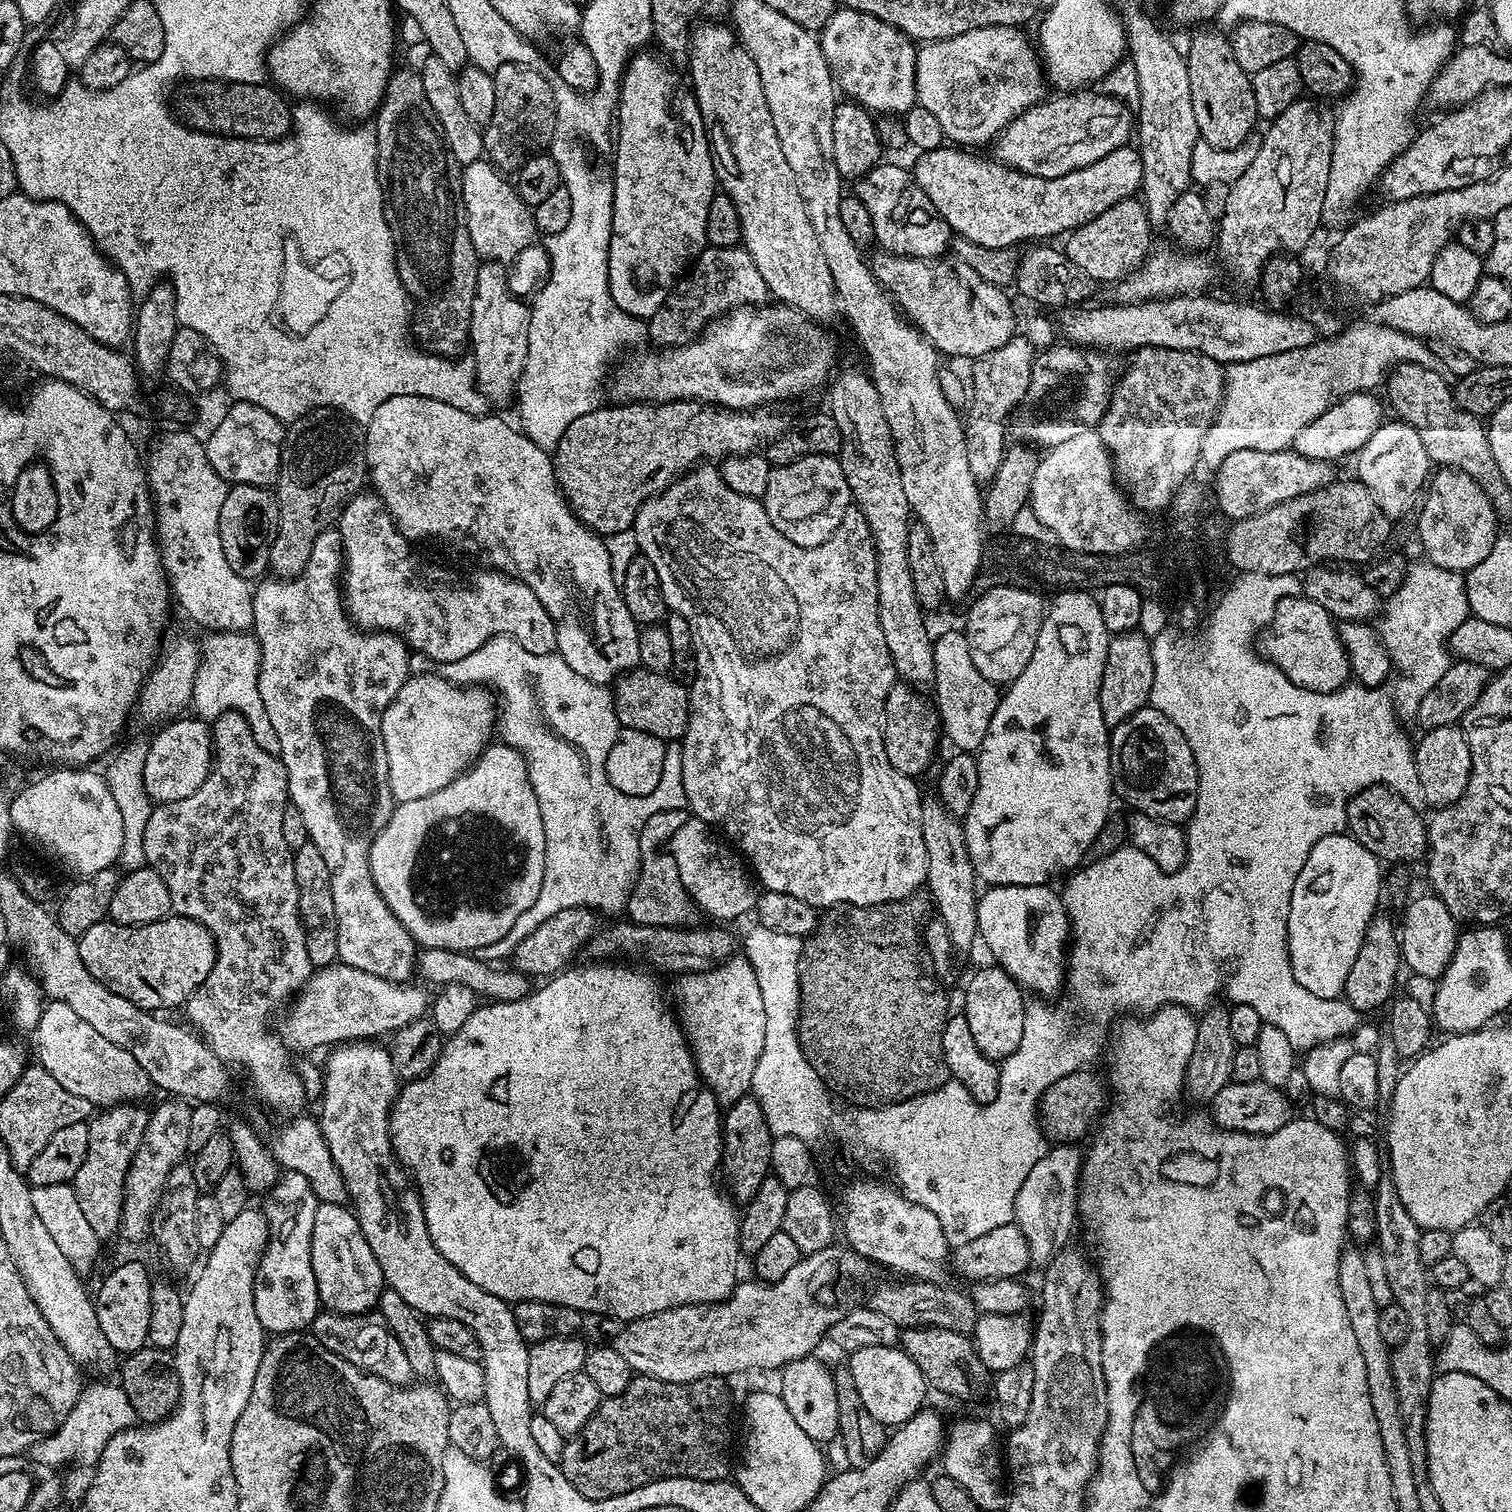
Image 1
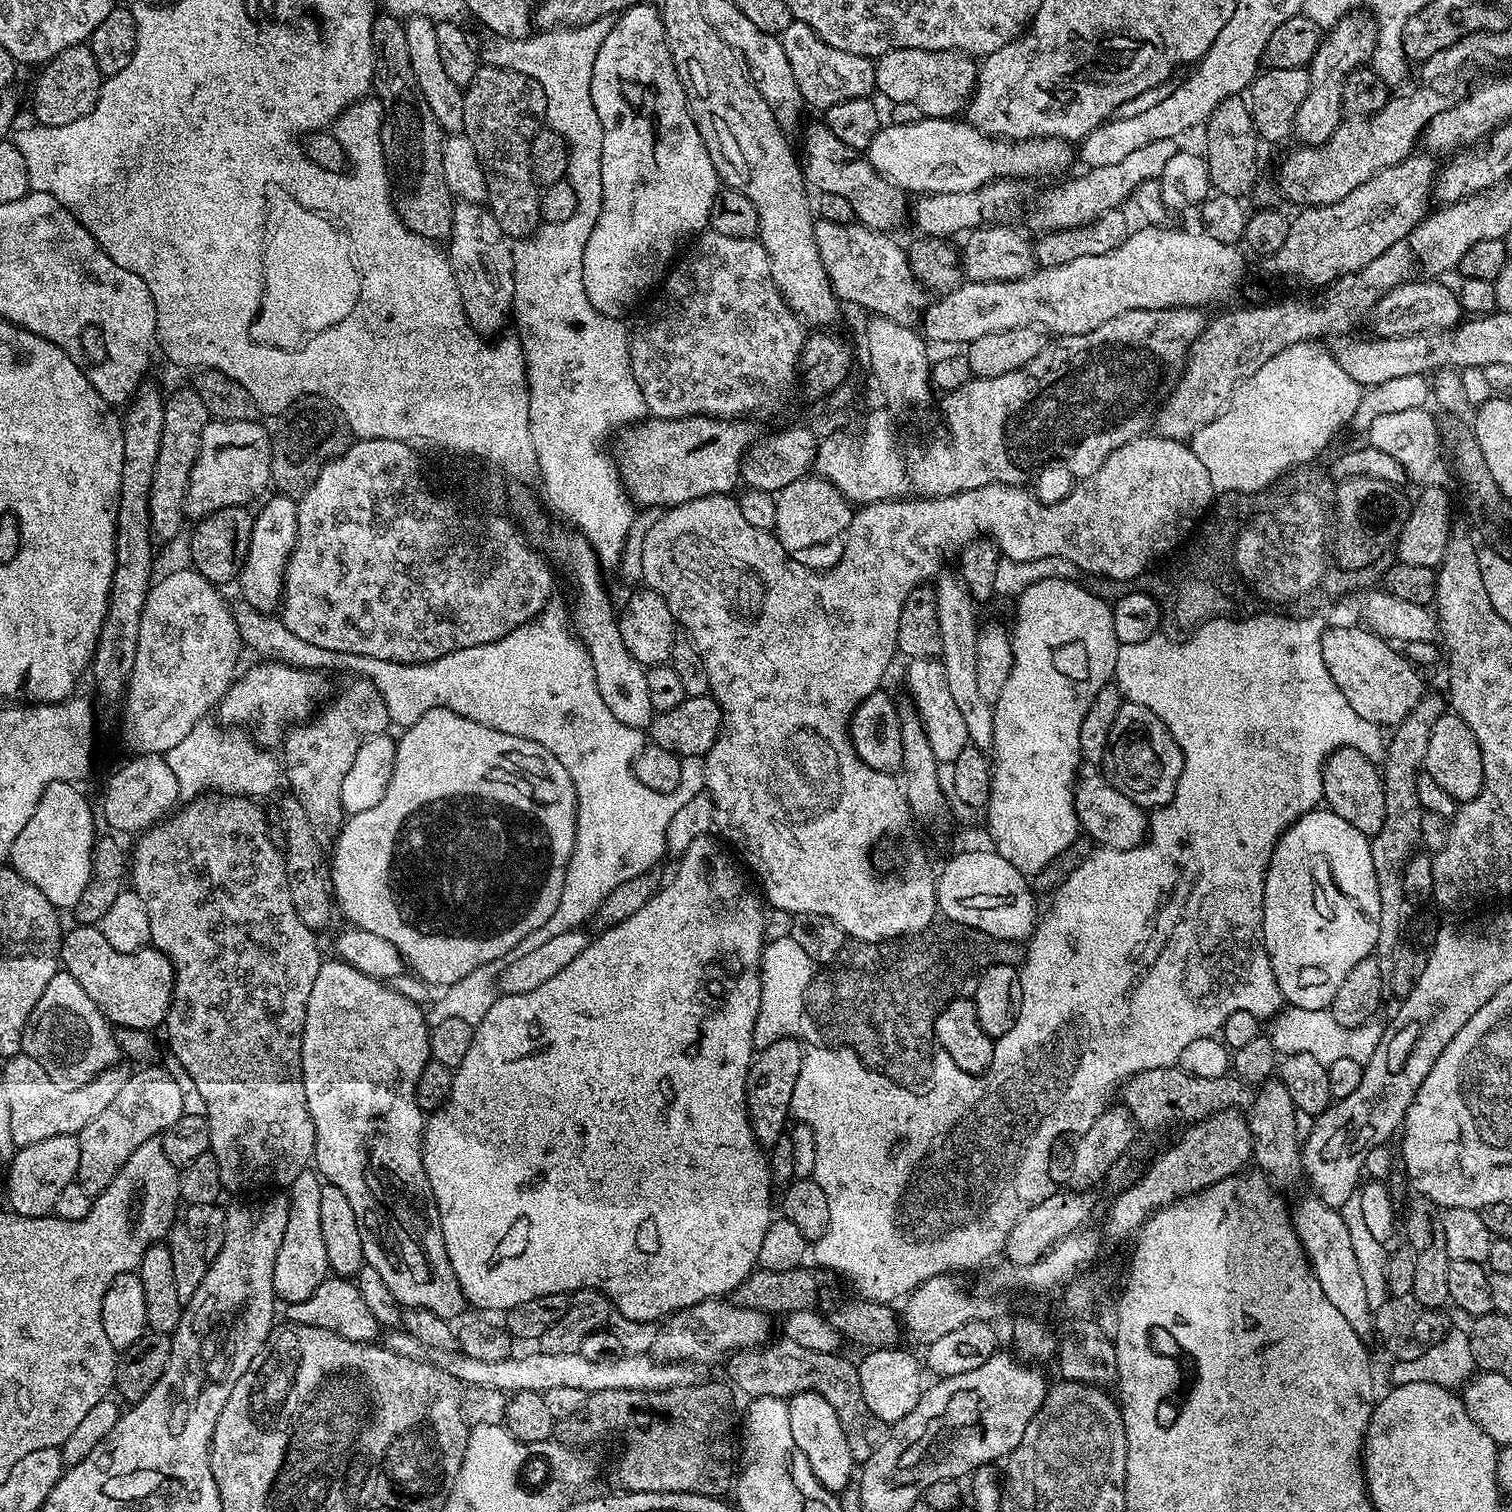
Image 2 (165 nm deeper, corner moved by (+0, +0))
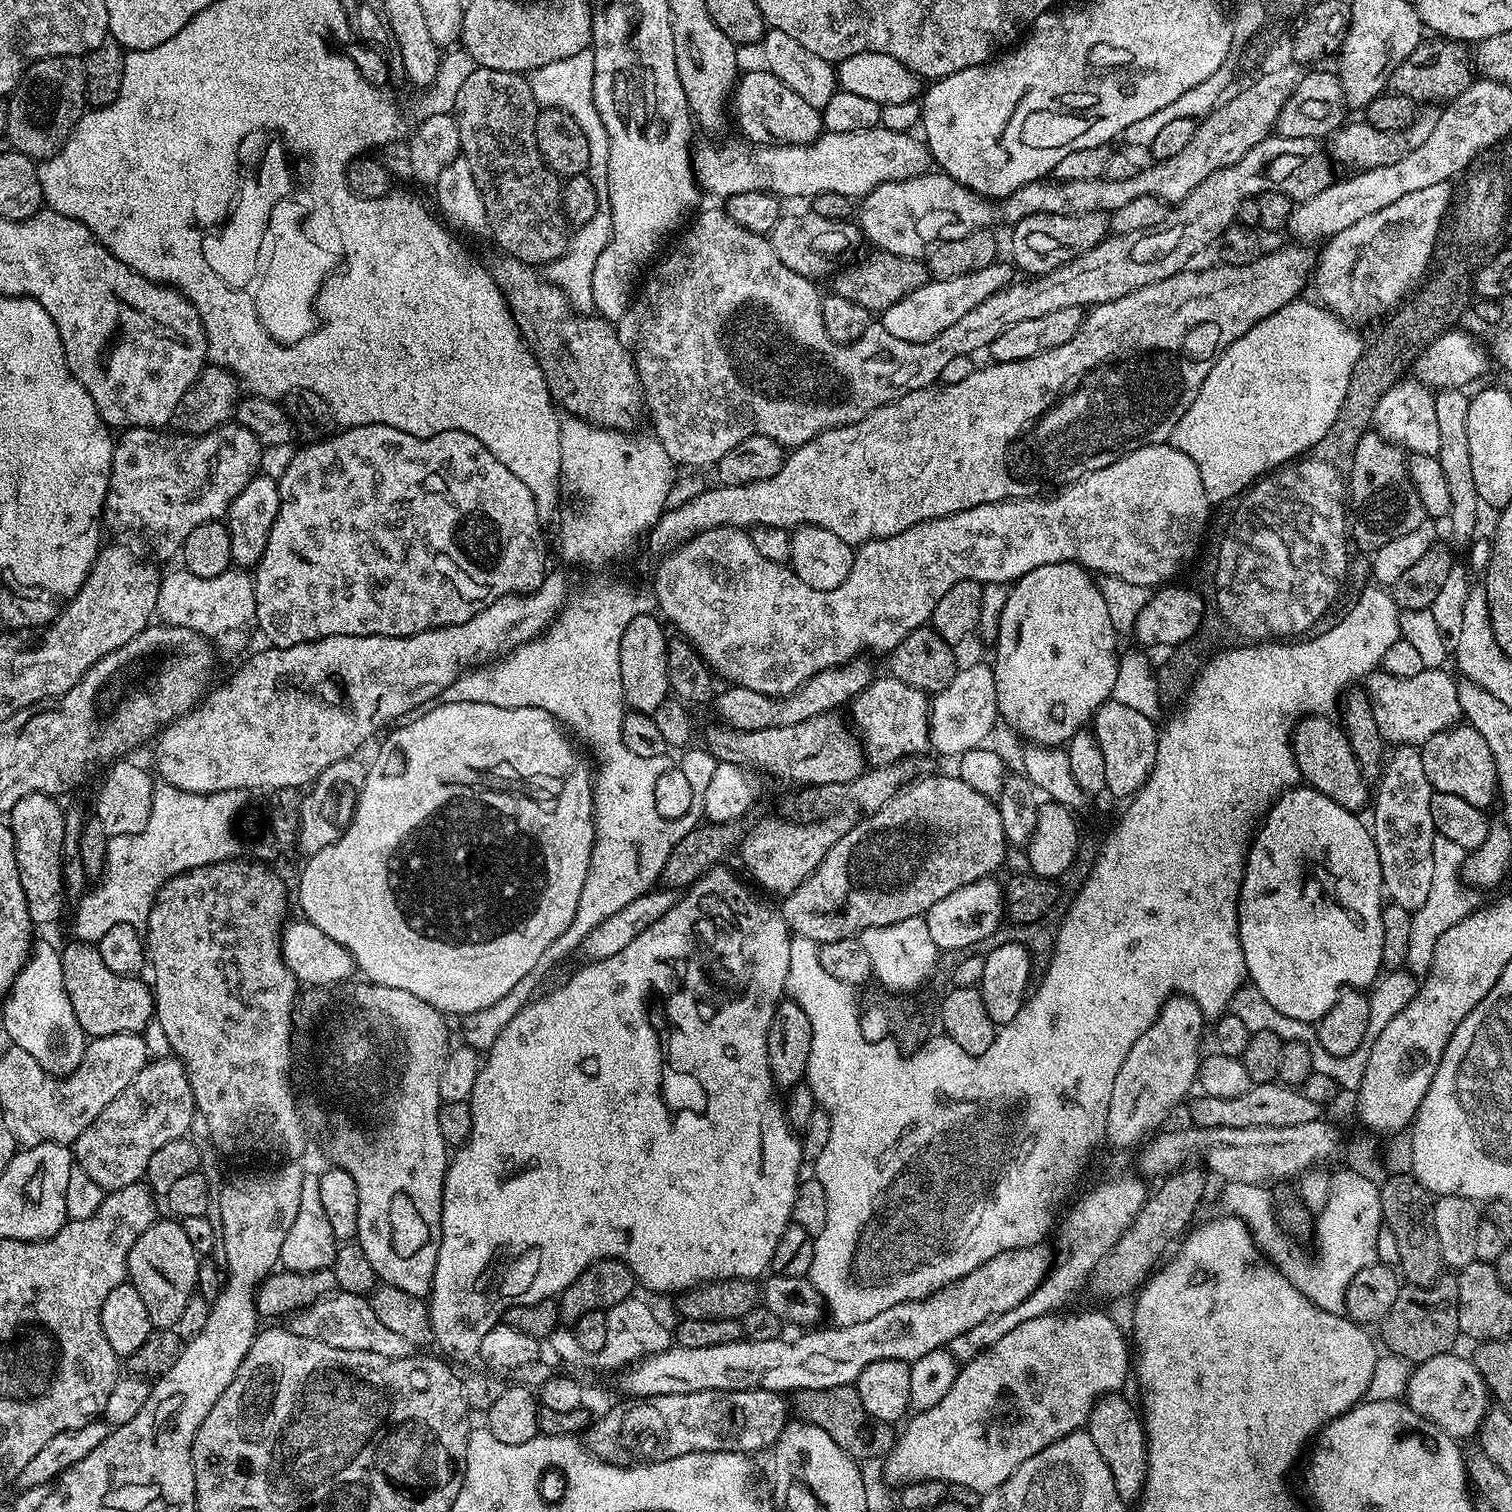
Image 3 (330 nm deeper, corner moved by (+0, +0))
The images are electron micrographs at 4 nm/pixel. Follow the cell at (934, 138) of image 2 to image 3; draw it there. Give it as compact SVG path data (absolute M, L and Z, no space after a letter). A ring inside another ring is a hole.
M885 128L854 130L853 132L824 132L810 144L777 144L753 146L747 142L740 144L700 144L695 145L692 154L692 170L696 174L697 185L705 193L719 198L747 192L771 192L777 197L805 196L811 198L818 194L846 194L862 198L874 186L882 182L898 182L914 178L929 171L930 153L927 144L919 135L912 132L895 132Z

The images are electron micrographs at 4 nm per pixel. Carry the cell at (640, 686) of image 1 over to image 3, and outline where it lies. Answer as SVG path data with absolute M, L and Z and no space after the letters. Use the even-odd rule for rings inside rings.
M868 658L847 660L838 668L827 668L814 674L804 683L802 688L791 692L789 696L766 696L749 688L728 686L715 697L714 709L723 723L738 730L766 730L794 726L798 722L814 720L818 716L826 716L840 710L856 699L862 692L867 692L874 679L872 664ZM724 692L724 693L723 693Z

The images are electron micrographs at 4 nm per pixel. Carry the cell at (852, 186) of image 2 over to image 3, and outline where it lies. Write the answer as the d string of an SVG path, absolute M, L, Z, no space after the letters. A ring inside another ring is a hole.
M759 66L737 79L730 97L731 111L736 111L736 124L745 141L753 146L777 144L810 144L822 135L822 120L818 109L810 106L799 94L794 94L767 67Z

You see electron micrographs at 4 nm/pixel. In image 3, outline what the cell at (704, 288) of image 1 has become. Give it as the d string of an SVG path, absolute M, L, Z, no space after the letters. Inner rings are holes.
M1279 134L1268 136L1262 142L1258 142L1258 146L1254 146L1254 150L1249 150L1243 158L1238 162L1234 162L1234 166L1226 166L1222 170L1214 170L1214 174L1210 174L1210 178L1205 178L1203 182L1198 182L1198 186L1194 186L1194 190L1190 190L1190 194L1186 194L1186 198L1175 205L1169 211L1167 218L1162 222L1158 222L1158 226L1131 232L1125 236L1109 234L1104 237L1102 242L1098 242L1098 246L1086 250L1086 254L1082 254L1078 258L1066 262L1060 268L1044 272L1041 276L1020 278L1024 280L1017 279L1015 282L1005 286L1002 290L990 294L990 298L986 298L986 302L978 302L978 306L974 306L974 310L969 310L967 314L962 314L962 318L958 318L958 322L954 322L954 326L946 326L946 330L942 330L942 334L938 334L926 342L906 342L902 338L894 338L894 334L890 334L890 330L886 330L883 323L872 322L869 323L868 328L854 342L850 342L849 344L834 343L830 338L830 334L826 334L826 326L822 322L822 306L820 305L822 292L819 292L812 285L815 283L810 282L809 277L803 276L802 274L794 274L794 270L782 266L782 262L778 262L778 254L774 254L774 246L768 241L767 235L751 232L742 226L738 226L738 222L734 222L732 218L725 214L723 207L716 206L716 208L708 208L692 225L690 225L691 223L687 225L687 228L689 227L688 233L677 242L676 249L657 266L656 273L645 282L644 289L642 289L642 284L639 291L635 293L634 299L622 314L622 318L615 321L616 336L622 342L625 350L632 356L636 373L640 379L640 386L644 393L643 407L646 409L647 415L648 412L652 415L653 429L651 428L651 431L654 433L656 439L660 441L660 445L666 450L666 454L670 454L673 465L680 466L680 464L689 464L692 467L689 469L692 470L700 470L703 464L715 466L720 463L720 460L726 454L726 450L734 450L734 446L738 446L738 442L742 442L751 436L765 436L771 440L777 440L777 442L784 445L785 449L788 450L799 448L800 445L810 442L815 436L822 434L826 430L840 428L844 424L858 422L863 416L869 416L874 409L886 406L890 402L894 402L914 390L933 387L940 380L942 369L953 358L972 356L976 354L979 348L980 351L987 349L988 345L994 342L994 338L998 338L998 334L1002 330L1014 326L1014 322L1027 322L1029 318L1042 318L1042 314L1054 314L1054 310L1062 310L1063 308L1078 308L1084 310L1089 306L1114 302L1114 298L1126 298L1126 294L1134 294L1134 290L1142 290L1142 286L1150 286L1154 282L1162 282L1174 274L1185 271L1191 265L1188 263L1207 244L1213 243L1215 245L1221 239L1225 229L1228 229L1234 224L1236 215L1238 214L1238 206L1249 198L1259 197L1262 192L1286 194L1294 202L1314 198L1316 194L1330 187L1334 181L1334 175L1332 175L1333 161L1325 149L1325 153L1320 149L1320 144L1321 141L1319 139L1286 138Z

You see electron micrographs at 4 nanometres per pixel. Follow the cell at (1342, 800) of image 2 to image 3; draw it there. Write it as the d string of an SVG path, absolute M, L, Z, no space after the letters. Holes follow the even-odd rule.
M1305 716L1292 729L1292 749L1298 770L1307 787L1317 788L1326 798L1338 802L1346 810L1359 813L1364 803L1369 803L1369 781L1365 780L1358 766L1358 758L1348 741L1347 731L1328 716Z

